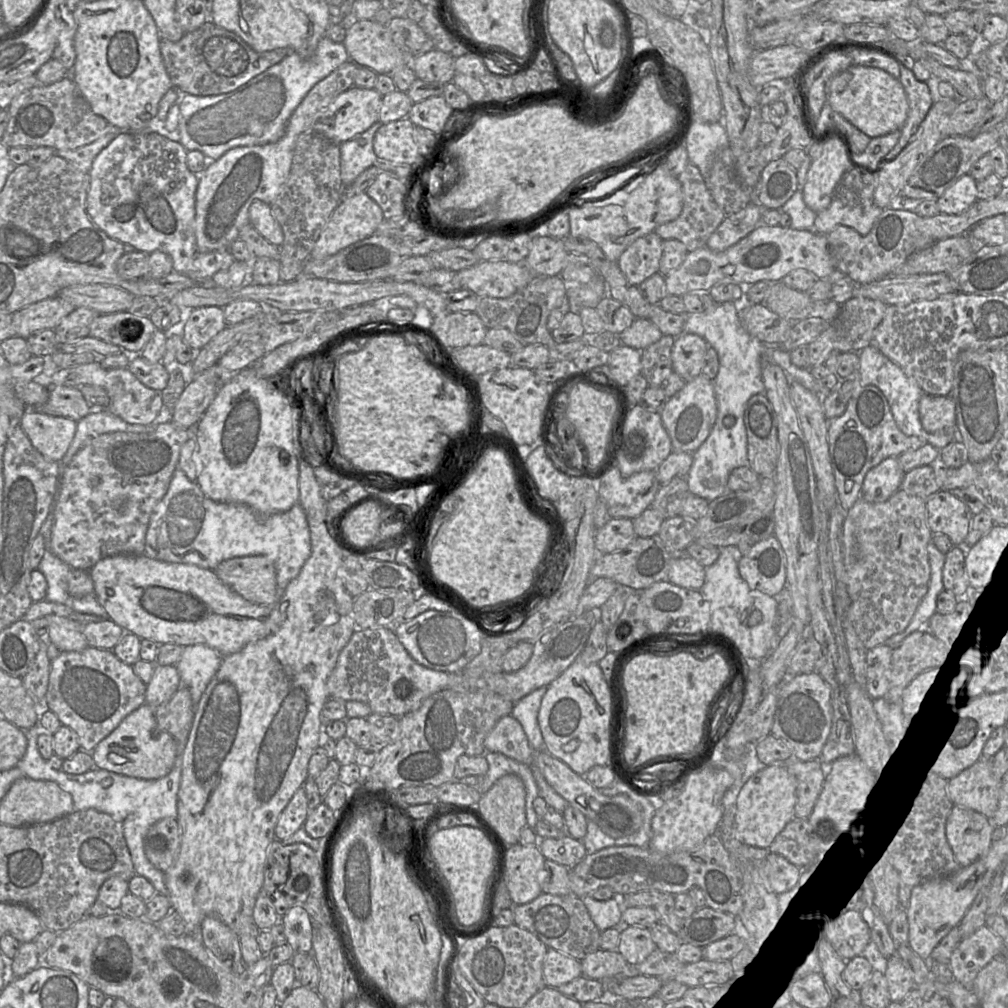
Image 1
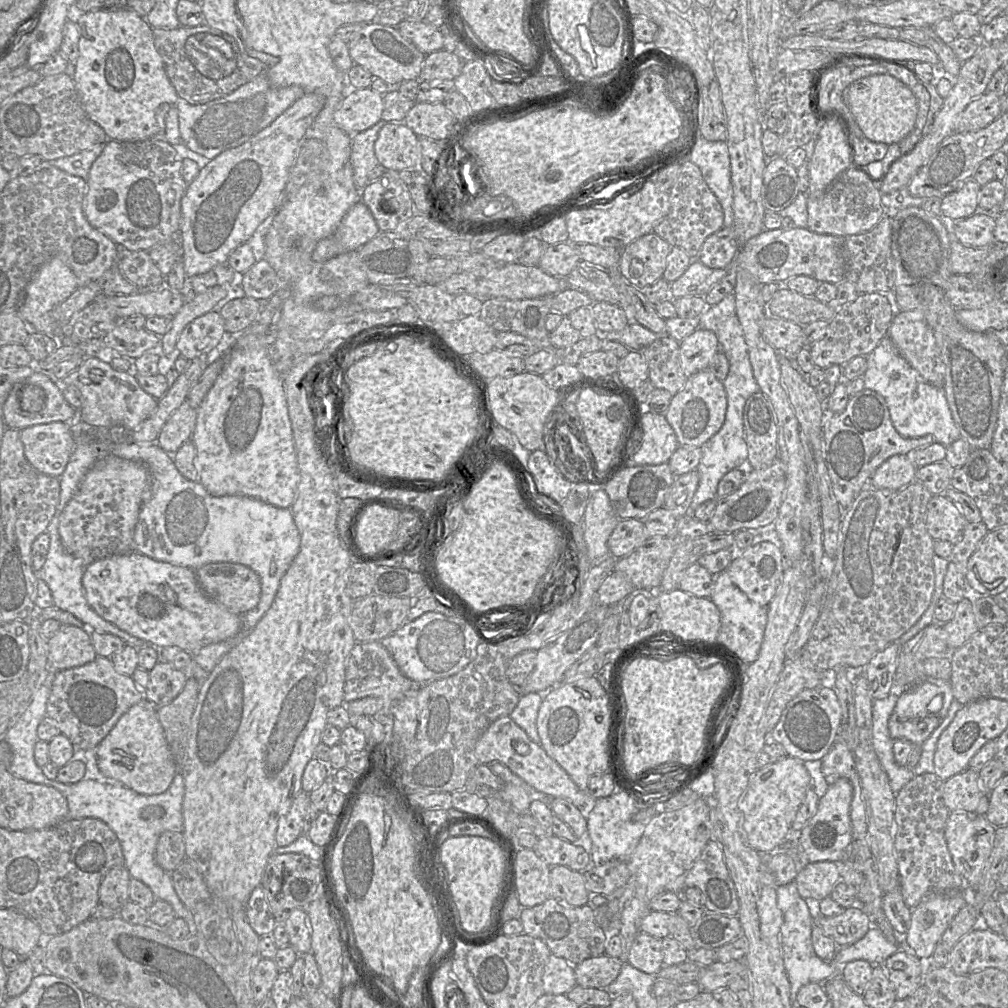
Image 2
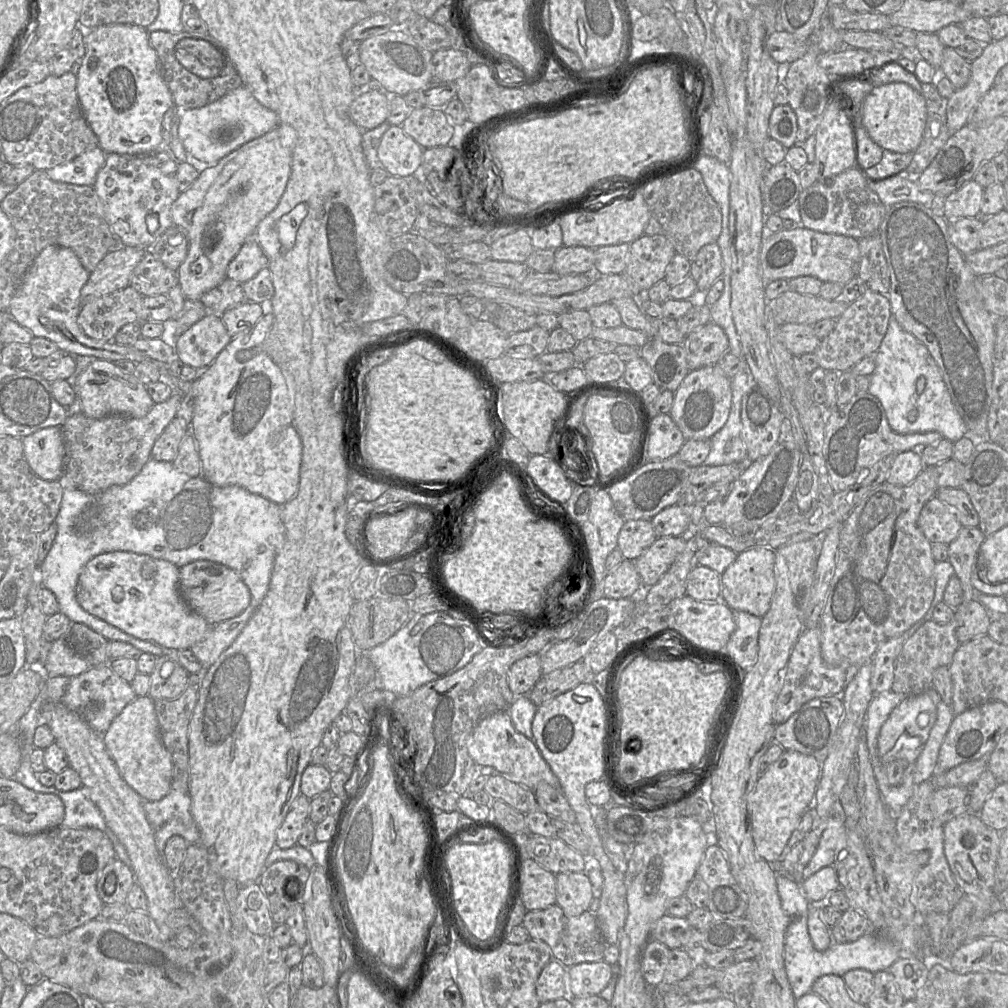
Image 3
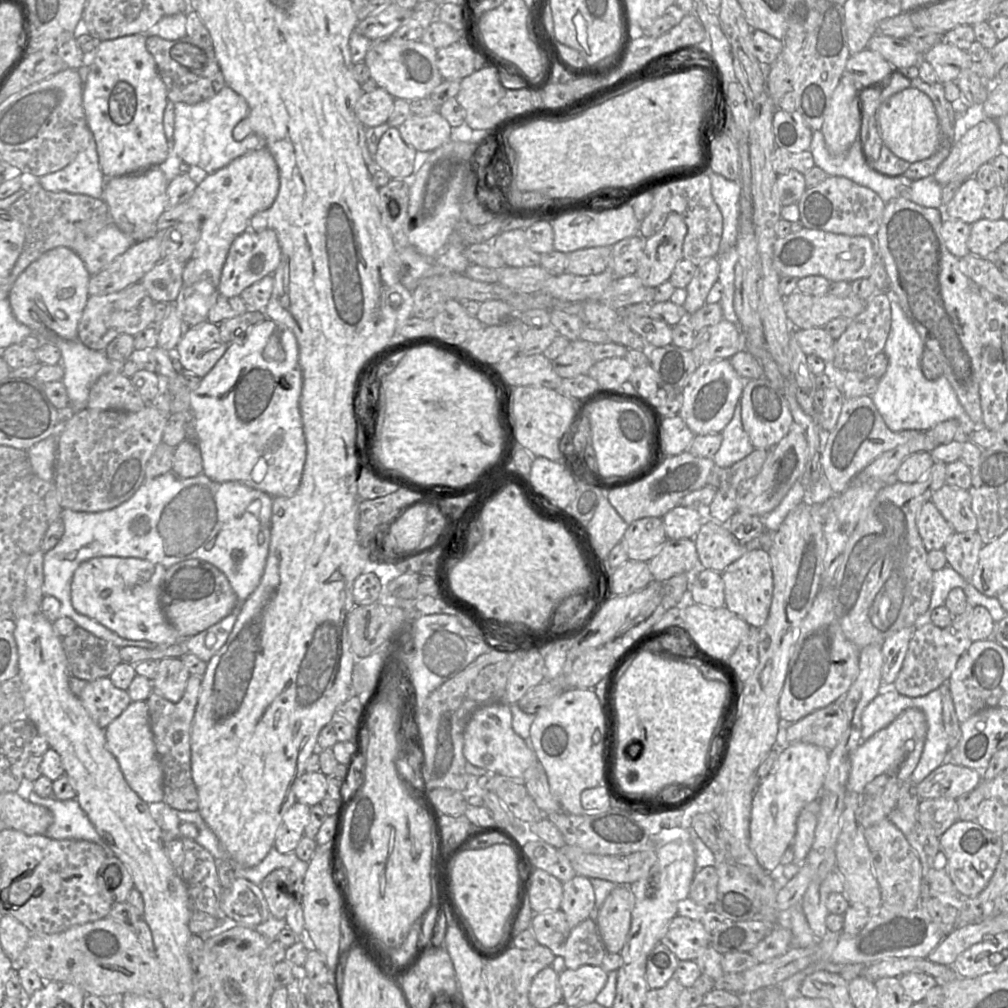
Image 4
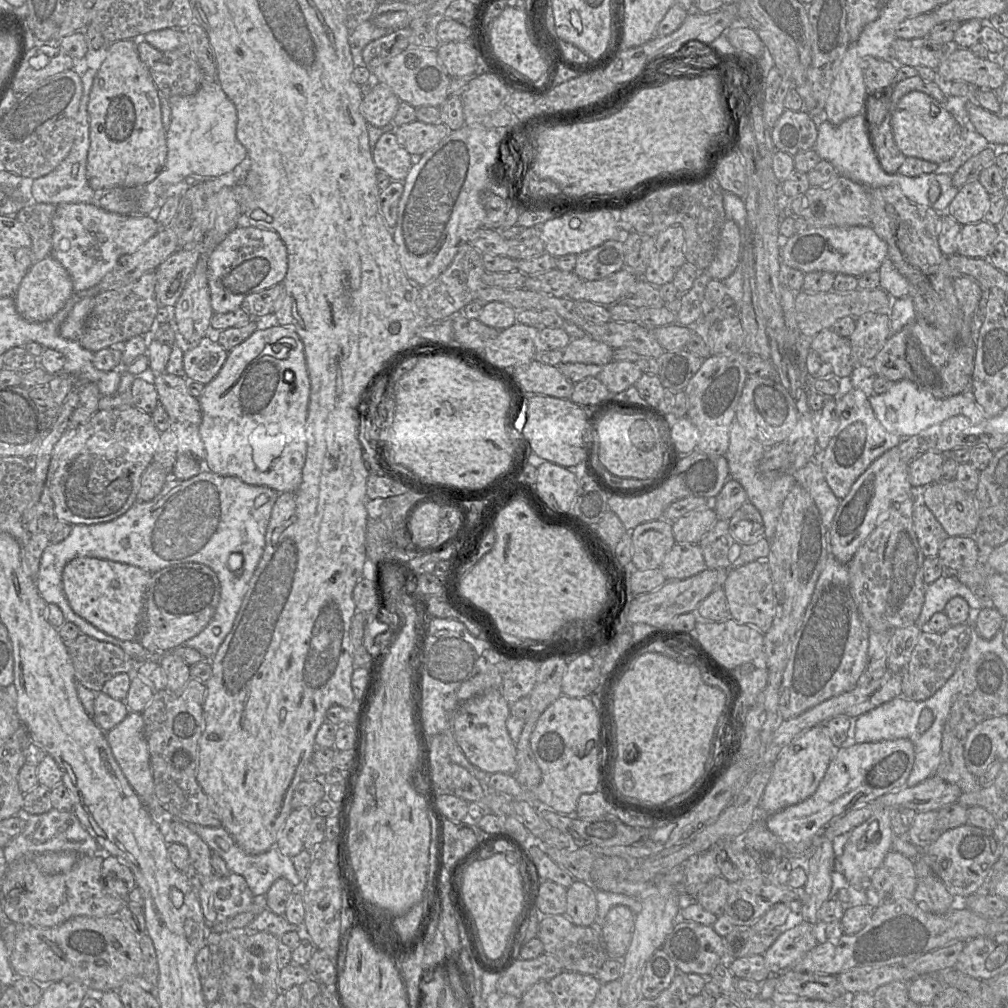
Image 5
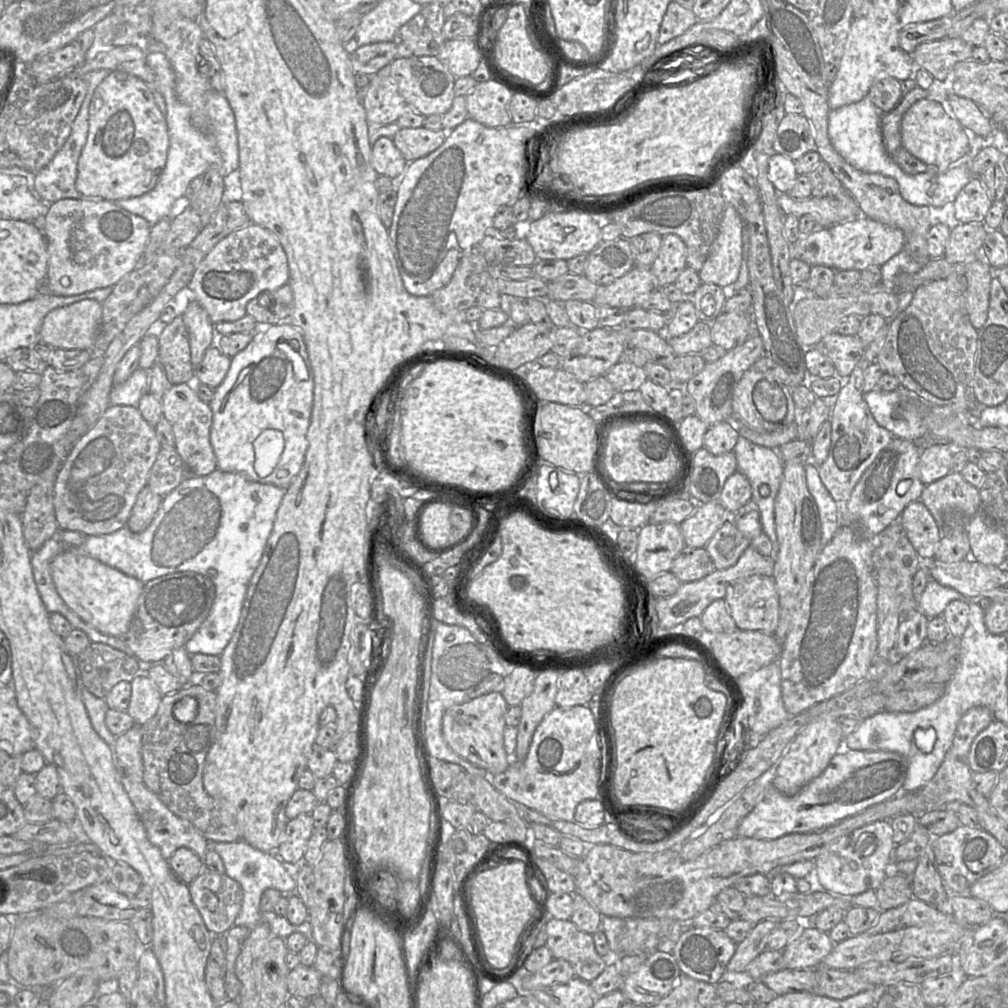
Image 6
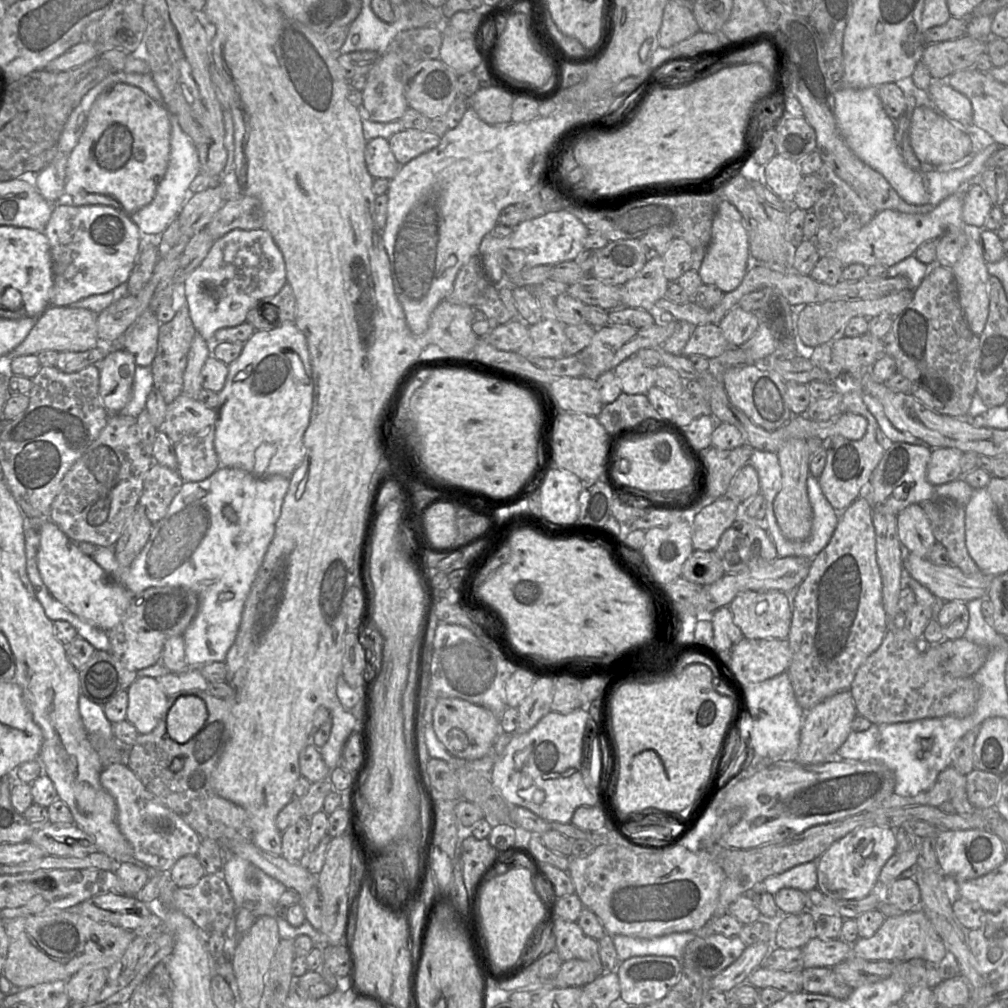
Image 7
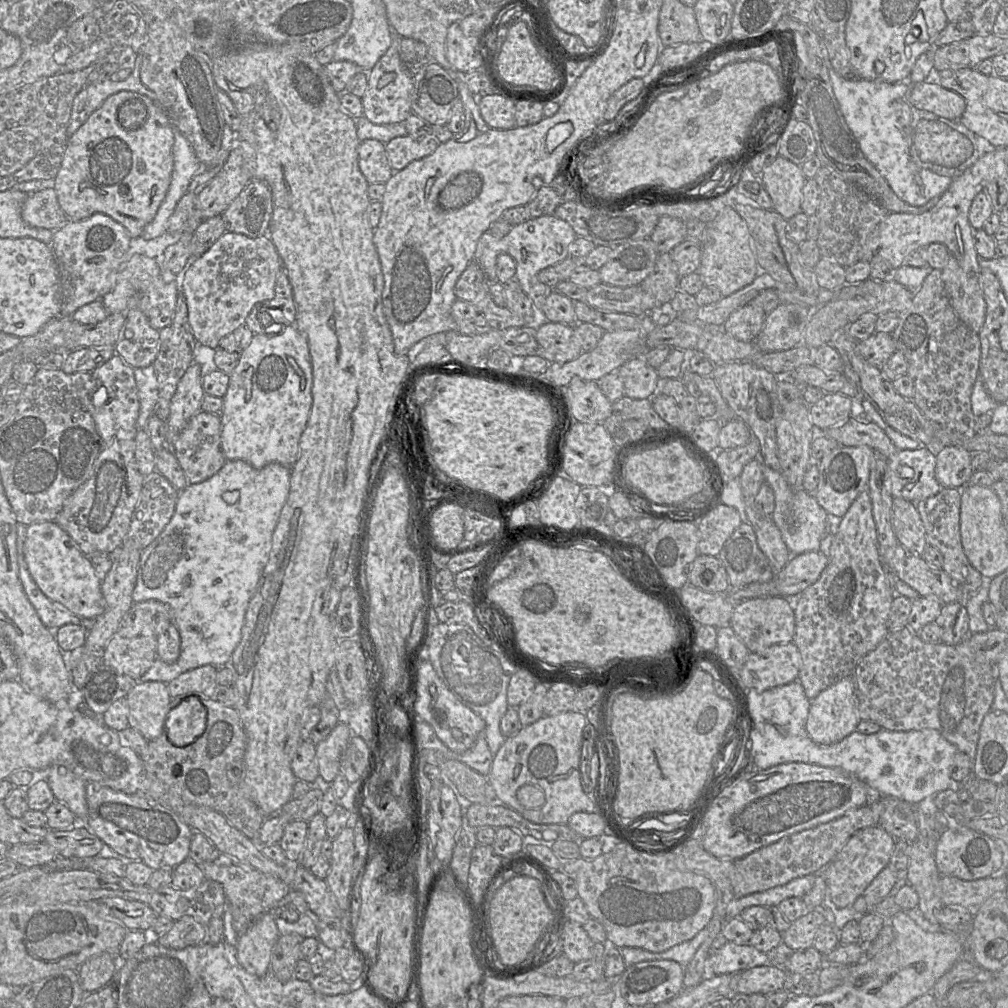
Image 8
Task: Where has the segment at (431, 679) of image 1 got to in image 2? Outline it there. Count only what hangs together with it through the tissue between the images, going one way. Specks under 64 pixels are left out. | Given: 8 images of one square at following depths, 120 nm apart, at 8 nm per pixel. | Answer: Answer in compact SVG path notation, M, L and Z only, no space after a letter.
M380 642L356 643L346 662L344 704L364 697L375 696L383 700L386 710L392 707L394 701L400 700L410 690L416 690L419 685L402 674L390 653Z

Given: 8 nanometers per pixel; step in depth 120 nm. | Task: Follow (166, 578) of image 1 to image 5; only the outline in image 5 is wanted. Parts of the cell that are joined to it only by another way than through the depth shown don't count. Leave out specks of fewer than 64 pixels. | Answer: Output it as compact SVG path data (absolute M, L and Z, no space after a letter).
M79 557L62 572L65 596L73 611L104 633L122 641L138 640L140 615L152 578L151 572L121 562Z

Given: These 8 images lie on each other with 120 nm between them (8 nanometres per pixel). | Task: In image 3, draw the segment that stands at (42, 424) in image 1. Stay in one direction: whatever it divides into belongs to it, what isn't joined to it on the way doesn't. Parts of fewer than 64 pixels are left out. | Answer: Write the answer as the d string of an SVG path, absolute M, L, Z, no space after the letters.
M60 426L40 429L21 439L24 457L39 478L58 481L64 468L64 442Z

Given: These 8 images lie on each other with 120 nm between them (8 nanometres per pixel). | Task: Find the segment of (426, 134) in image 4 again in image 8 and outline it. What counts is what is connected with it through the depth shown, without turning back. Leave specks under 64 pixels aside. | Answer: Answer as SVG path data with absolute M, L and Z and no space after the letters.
M407 134L391 139L385 144L385 150L390 167L395 172L402 170L412 161L432 154L438 145L434 135L413 138Z

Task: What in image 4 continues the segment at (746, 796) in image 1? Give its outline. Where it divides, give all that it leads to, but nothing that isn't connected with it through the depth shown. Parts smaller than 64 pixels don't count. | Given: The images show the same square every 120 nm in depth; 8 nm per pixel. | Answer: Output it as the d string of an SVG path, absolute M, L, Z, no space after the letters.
M806 742L786 744L779 747L777 759L769 774L759 783L751 805L749 846L758 863L767 872L777 872L782 855L792 845L799 813L819 798L828 761L829 751L823 747Z

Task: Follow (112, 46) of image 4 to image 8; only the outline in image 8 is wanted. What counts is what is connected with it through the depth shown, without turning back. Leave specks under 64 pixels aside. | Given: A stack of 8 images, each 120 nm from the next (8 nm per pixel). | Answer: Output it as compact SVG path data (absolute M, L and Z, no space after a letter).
M122 90L109 96L71 137L54 178L58 203L69 220L105 214L120 223L131 239L141 236L164 200L172 177L174 127L163 109L145 95Z

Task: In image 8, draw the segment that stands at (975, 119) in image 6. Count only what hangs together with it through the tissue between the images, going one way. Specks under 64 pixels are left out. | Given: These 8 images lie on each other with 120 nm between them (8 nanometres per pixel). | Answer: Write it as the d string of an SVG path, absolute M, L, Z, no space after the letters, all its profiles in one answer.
M926 82L912 85L909 89L909 104L950 120L959 120L966 107L964 98L957 92Z

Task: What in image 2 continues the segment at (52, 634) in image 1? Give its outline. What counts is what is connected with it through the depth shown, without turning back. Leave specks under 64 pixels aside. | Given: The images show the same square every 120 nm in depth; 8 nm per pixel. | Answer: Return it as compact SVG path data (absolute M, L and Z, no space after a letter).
M62 625L47 646L48 672L80 667L98 657L88 628Z

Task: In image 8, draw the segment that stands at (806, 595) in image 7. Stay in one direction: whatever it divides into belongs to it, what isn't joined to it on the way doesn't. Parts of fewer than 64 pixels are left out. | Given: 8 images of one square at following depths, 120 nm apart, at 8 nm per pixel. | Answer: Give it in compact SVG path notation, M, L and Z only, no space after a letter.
M868 489L862 491L857 498L852 502L848 511L842 518L830 517L830 534L825 538L825 548L820 549L827 557L827 565L821 573L818 580L801 592L794 601L794 617L795 617L795 632L793 643L797 646L801 655L800 671L798 681L801 683L804 693L809 700L814 699L821 691L825 690L832 684L838 682L842 678L853 676L855 668L860 660L869 652L877 648L884 637L889 632L889 613L893 599L896 593L893 589L893 574L889 572L880 561L879 543L877 537L876 524L872 513L872 502Z

